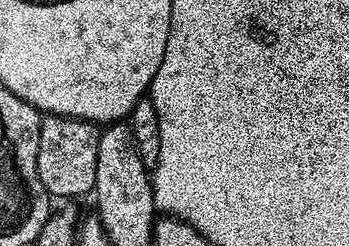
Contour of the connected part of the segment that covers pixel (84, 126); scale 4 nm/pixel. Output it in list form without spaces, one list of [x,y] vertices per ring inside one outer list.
[[[63,114],[43,117],[40,144],[36,152],[36,168],[40,184],[44,184],[51,199],[74,200],[81,194],[89,195],[96,184],[96,156],[98,155],[99,127],[82,118],[66,118]]]

